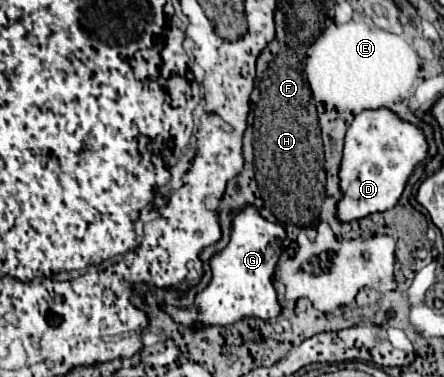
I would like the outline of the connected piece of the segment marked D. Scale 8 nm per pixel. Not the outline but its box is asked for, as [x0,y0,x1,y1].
[337,108,427,222]

